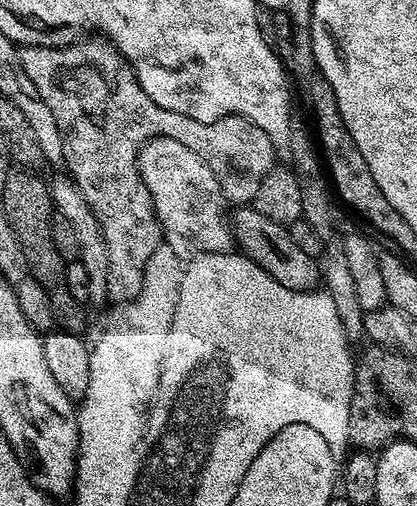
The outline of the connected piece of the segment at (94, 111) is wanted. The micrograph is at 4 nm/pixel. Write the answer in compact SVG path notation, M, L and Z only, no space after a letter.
M104 38L88 40L85 44L73 42L67 46L24 46L19 49L20 65L26 70L26 78L38 86L38 94L50 106L54 113L54 122L58 122L58 130L62 134L62 146L64 147L63 163L68 164L67 171L73 182L82 190L90 210L94 210L94 218L98 218L98 226L102 226L102 238L106 238L106 254L110 258L110 266L106 274L106 290L108 300L116 306L129 304L136 300L142 290L144 281L144 268L150 262L150 258L162 247L159 239L151 240L148 236L136 236L132 229L132 188L139 189L140 169L138 157L141 148L152 139L153 136L181 135L182 139L206 166L218 178L220 189L224 192L225 201L236 206L251 205L253 198L258 194L258 186L262 186L262 178L277 163L278 157L266 130L258 130L254 122L250 122L245 116L221 116L219 120L203 124L197 120L185 121L183 116L174 114L170 110L160 108L142 90L134 70L128 65L115 44Z

